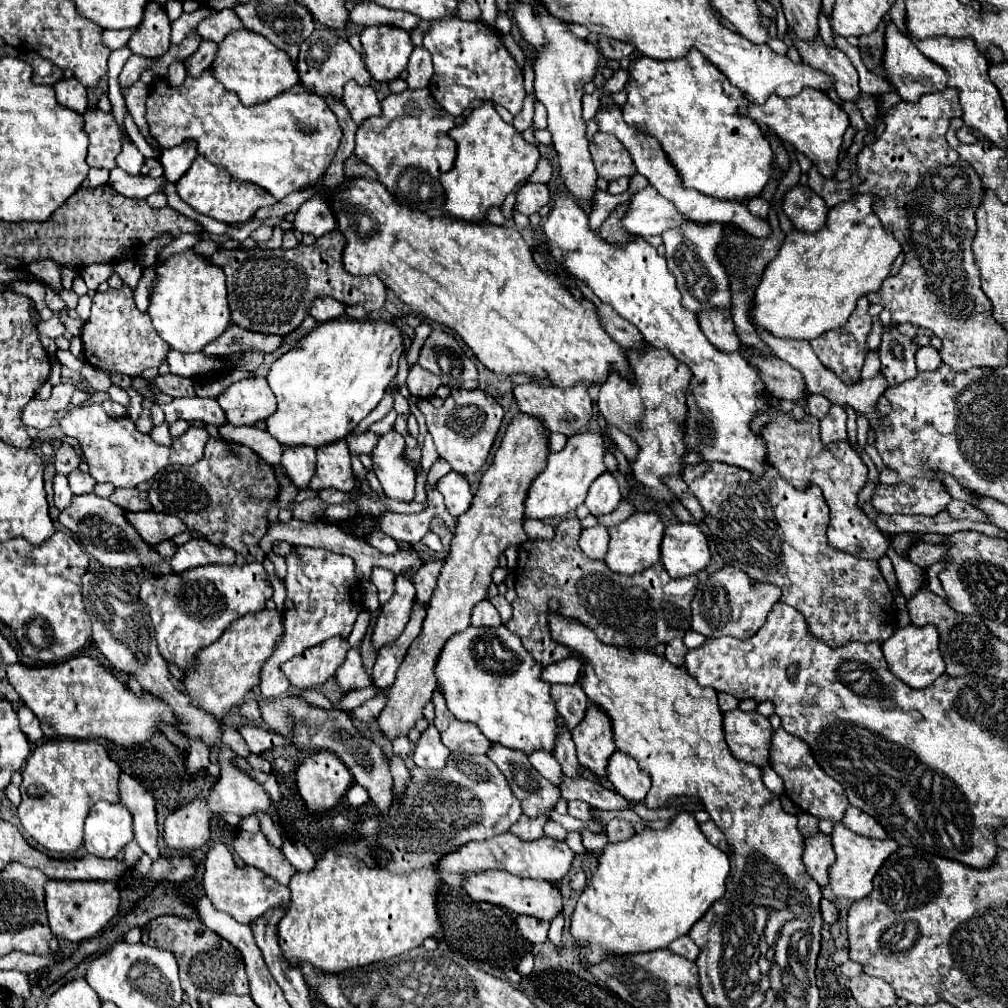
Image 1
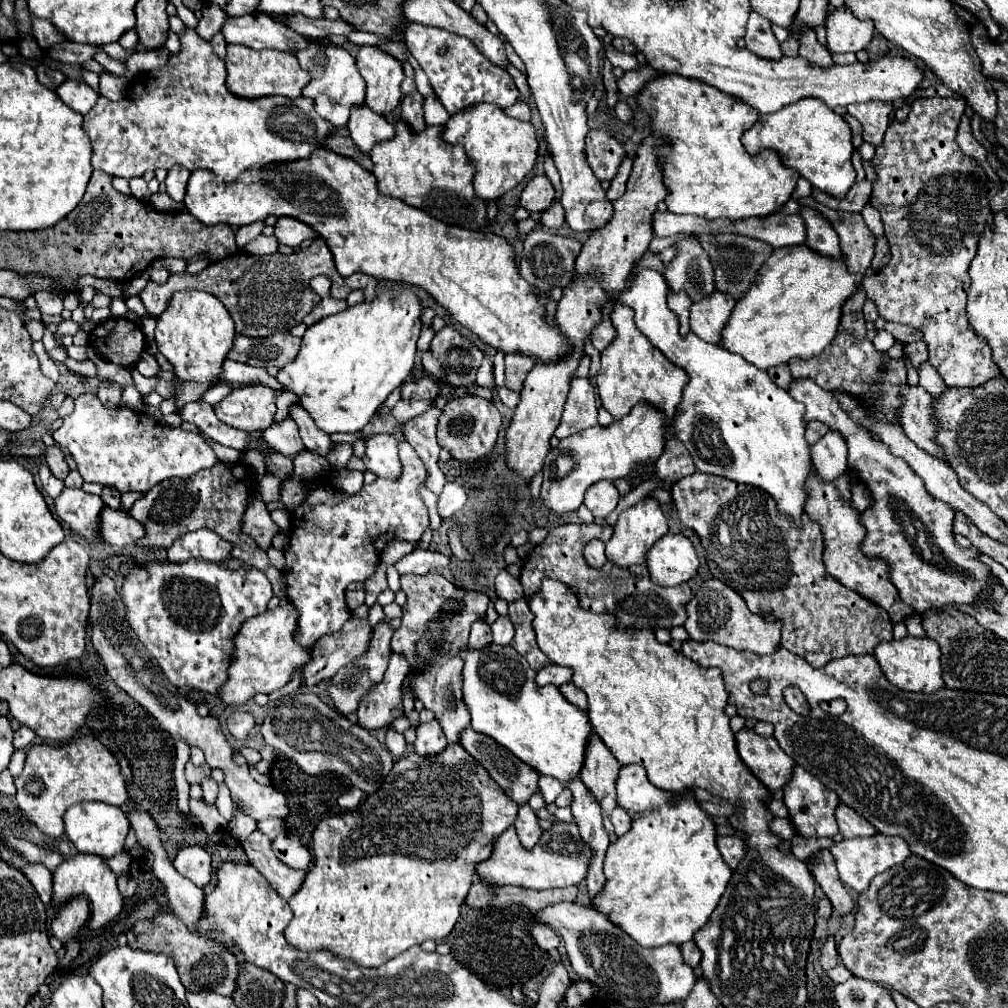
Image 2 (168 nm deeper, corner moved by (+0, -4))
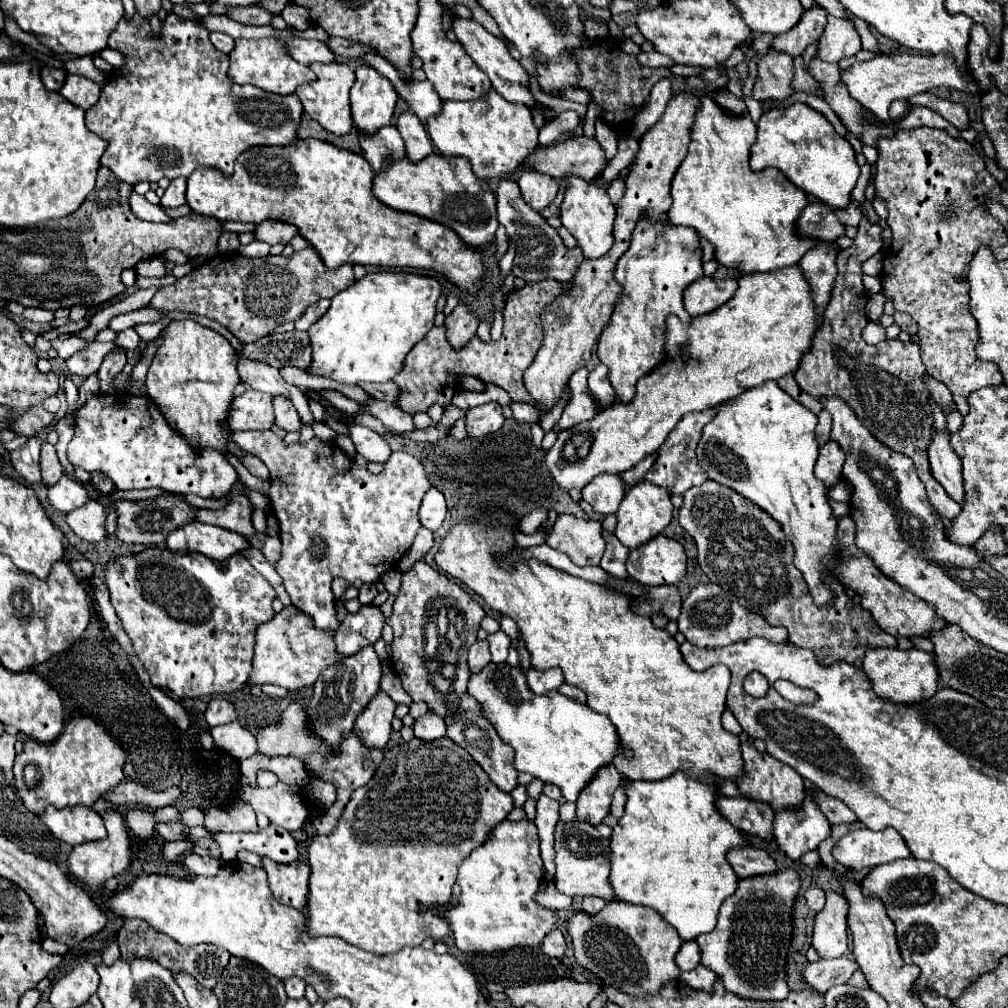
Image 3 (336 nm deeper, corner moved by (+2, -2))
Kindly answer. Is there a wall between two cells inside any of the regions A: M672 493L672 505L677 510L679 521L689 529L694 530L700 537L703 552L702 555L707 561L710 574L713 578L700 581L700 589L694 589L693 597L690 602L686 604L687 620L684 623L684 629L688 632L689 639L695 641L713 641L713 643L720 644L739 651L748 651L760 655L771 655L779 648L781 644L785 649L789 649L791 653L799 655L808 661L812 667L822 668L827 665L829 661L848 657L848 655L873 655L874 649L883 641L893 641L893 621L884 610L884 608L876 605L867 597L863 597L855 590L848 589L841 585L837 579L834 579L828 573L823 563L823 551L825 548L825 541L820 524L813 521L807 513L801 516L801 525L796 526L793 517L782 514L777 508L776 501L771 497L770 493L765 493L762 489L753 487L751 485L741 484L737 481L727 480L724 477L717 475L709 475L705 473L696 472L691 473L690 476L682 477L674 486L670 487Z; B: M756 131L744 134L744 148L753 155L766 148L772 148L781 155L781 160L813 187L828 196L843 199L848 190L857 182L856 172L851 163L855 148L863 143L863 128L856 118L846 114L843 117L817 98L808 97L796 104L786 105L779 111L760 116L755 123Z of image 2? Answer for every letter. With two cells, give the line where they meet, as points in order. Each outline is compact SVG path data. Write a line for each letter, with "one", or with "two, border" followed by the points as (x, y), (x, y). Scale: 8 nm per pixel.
A: two, border (713, 578), (731, 586), (753, 612), (776, 618), (781, 625), (782, 643)
B: two, border (843, 117), (851, 130), (850, 142), (855, 147)

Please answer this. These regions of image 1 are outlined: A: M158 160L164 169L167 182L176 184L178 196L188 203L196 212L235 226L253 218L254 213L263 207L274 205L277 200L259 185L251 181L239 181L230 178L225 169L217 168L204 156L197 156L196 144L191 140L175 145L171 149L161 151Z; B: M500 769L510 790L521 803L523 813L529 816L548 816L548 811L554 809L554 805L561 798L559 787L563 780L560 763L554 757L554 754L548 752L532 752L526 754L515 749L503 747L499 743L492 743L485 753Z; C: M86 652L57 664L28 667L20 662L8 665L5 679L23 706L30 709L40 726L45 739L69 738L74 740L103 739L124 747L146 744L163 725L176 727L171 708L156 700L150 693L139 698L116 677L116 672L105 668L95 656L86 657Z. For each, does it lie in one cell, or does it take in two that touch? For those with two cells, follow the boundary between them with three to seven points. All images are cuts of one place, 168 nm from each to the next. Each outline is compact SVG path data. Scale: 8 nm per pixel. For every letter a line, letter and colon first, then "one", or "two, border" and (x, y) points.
A: two, border (196, 155), (187, 169), (176, 183)
B: two, border (528, 754), (529, 762), (558, 788)
C: one

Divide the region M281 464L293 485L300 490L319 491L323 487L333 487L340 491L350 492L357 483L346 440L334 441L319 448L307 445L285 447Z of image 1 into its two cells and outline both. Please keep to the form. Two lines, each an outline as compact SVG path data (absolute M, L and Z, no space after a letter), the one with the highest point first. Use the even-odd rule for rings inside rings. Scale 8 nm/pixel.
M346 440L315 448L316 471L305 489L319 491L323 487L333 487L350 492L357 483L352 469L351 454Z
M307 445L288 446L283 448L282 467L291 478L293 485L300 490L307 487L310 478L316 471L315 448Z

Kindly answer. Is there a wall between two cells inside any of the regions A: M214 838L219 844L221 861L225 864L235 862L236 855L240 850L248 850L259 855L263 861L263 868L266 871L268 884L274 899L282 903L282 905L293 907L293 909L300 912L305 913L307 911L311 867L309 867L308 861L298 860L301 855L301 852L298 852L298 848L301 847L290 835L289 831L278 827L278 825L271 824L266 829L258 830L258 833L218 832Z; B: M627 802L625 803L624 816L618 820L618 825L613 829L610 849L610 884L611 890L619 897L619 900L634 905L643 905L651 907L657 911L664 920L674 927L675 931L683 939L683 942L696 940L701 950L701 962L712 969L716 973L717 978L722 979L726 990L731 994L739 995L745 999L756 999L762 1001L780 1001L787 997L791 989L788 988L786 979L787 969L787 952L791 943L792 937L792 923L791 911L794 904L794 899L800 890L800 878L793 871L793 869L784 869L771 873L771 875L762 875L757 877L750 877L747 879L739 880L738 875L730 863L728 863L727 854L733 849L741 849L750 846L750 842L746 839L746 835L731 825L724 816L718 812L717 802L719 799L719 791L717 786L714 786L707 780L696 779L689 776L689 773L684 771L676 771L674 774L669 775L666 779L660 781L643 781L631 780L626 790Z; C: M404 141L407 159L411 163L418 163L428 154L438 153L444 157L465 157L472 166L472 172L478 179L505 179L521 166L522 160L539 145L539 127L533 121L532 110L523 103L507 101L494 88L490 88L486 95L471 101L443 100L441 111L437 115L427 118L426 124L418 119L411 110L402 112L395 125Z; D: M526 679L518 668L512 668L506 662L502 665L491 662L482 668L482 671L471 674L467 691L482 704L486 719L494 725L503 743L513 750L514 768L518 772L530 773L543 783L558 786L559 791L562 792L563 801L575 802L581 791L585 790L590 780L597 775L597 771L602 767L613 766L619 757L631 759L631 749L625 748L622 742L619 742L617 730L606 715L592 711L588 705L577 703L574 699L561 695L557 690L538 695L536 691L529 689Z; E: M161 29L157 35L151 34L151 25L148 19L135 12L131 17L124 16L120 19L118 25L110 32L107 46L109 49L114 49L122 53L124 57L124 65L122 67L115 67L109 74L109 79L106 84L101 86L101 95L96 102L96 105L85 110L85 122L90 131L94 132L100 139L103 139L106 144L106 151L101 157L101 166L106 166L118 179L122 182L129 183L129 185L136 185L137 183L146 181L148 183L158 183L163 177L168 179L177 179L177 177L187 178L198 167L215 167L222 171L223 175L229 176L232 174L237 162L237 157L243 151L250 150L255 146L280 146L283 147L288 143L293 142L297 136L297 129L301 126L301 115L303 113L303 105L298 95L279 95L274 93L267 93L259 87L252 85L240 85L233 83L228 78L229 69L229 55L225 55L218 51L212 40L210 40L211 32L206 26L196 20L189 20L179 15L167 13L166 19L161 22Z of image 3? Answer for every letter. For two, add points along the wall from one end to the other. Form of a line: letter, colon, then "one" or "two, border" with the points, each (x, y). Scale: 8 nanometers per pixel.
A: two, border (261, 858), (267, 857), (273, 862), (281, 863), (297, 860)
B: two, border (739, 880), (734, 892), (721, 903), (713, 929), (699, 934), (694, 939)
C: two, border (425, 124), (424, 128), (436, 152)
D: one
E: one

